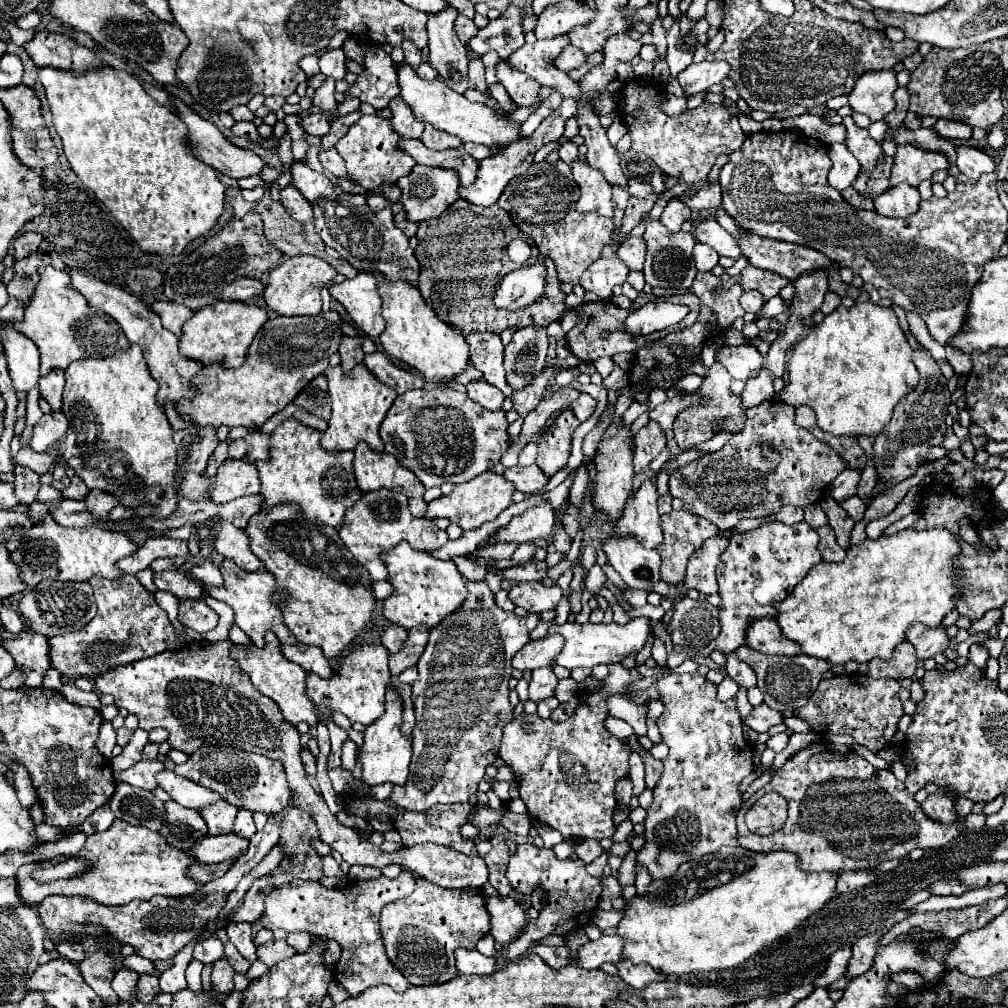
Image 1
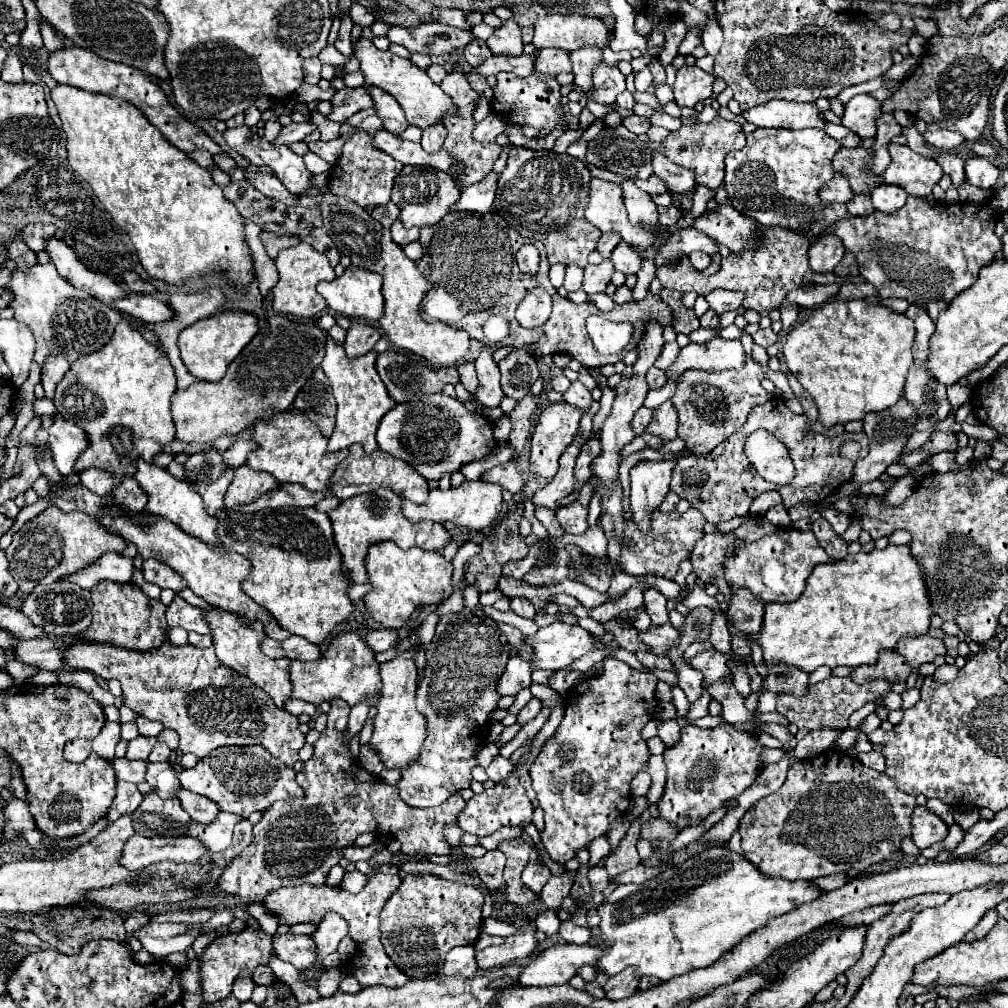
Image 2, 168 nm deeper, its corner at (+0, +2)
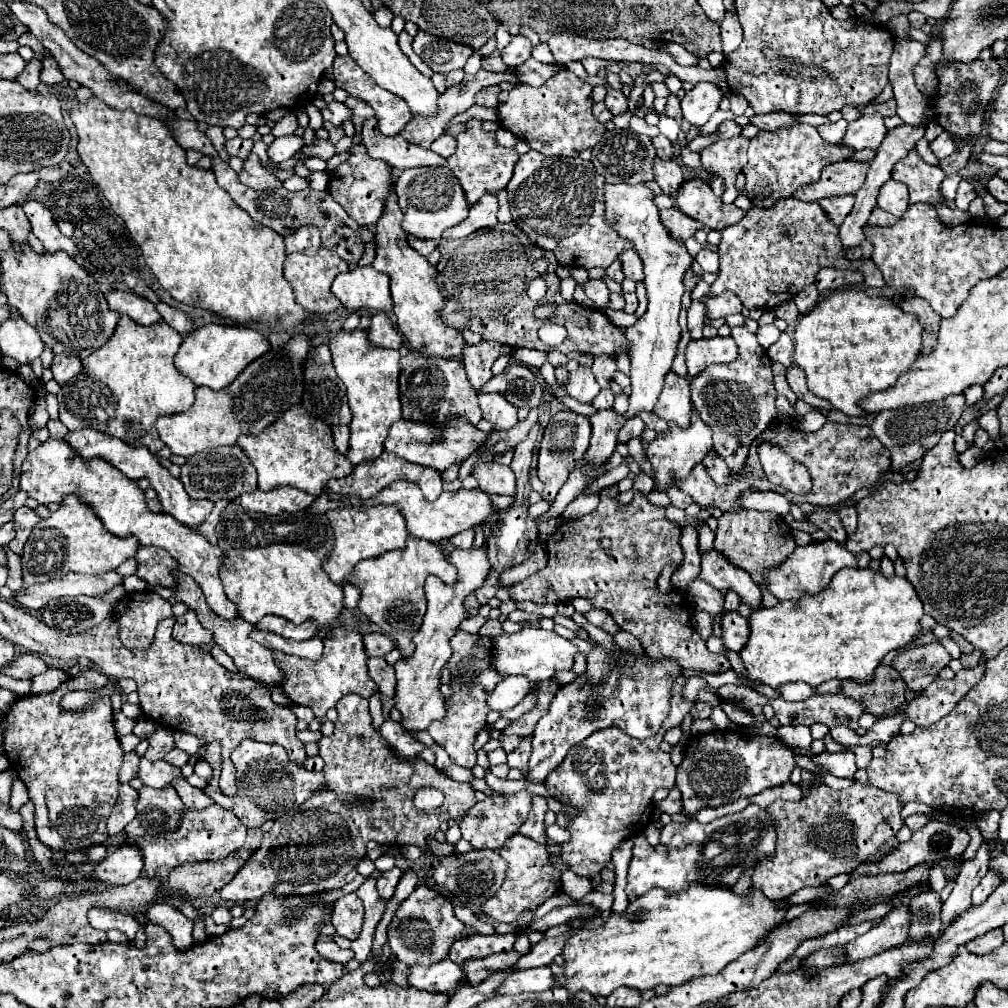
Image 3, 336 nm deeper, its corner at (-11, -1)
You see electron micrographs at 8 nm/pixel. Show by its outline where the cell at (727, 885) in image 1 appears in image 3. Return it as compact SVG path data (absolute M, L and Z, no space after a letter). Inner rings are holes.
M697 882L679 894L653 890L629 902L629 908L625 912L613 912L601 928L577 930L565 944L565 974L555 978L555 986L565 986L571 992L587 990L593 996L609 996L619 986L631 986L643 992L647 988L655 988L657 984L679 986L681 982L687 982L695 976L717 974L719 970L723 970L723 966L727 966L727 962L751 950L751 946L755 946L761 936L773 930L787 914L787 908L789 906L785 902L769 900L757 888L749 888L749 894L745 898L735 894L733 888L705 886Z

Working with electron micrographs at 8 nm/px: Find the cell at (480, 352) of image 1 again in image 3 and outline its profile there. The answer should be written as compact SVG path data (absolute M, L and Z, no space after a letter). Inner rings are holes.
M481 394L479 404L483 418L489 420L495 430L509 430L517 424L517 408L503 398L503 394Z

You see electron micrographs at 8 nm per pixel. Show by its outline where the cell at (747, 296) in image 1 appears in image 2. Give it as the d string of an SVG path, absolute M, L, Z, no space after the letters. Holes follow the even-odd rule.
M716 289L710 295L706 295L706 301L710 305L710 309L718 315L726 313L726 311L736 311L742 305L744 295L736 293L736 291L728 291L728 289Z

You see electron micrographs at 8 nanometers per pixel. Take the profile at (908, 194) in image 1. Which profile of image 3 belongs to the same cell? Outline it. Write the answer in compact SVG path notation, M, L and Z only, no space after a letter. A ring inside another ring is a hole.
M889 180L881 186L879 190L879 198L877 198L877 206L895 214L897 218L901 218L907 208L909 208L909 196L907 196L907 186L903 186L901 182Z

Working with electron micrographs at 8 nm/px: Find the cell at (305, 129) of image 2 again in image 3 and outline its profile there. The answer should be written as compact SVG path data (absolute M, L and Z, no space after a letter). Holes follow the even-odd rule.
M283 136L283 138L277 138L271 146L269 146L269 158L279 164L279 162L285 162L289 160L297 150L301 150L305 146L305 140L301 136Z

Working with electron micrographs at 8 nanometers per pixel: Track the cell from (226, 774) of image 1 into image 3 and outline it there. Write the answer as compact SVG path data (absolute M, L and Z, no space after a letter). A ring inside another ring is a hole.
M245 740L231 752L231 762L237 770L237 792L233 796L227 796L219 790L219 748L209 746L207 756L213 768L213 776L209 778L203 792L215 800L215 804L223 806L225 810L231 810L247 828L261 826L265 820L275 820L283 812L303 804L315 790L323 786L323 774L311 772L305 766L295 766L289 758L283 746L273 742L257 742L257 740Z

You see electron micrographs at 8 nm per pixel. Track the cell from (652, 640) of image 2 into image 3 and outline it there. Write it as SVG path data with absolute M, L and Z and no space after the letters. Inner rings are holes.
M617 486L605 488L601 492L599 506L579 518L563 522L555 534L547 540L549 562L543 570L535 572L527 580L519 582L511 590L511 598L531 600L535 604L565 602L577 596L589 598L595 608L607 610L621 630L631 632L643 646L649 658L673 660L681 668L701 670L705 674L721 674L731 668L723 654L713 654L707 650L705 642L697 632L693 632L691 617L694 610L688 603L688 614L684 612L684 593L657 593L657 576L667 564L683 562L683 548L679 538L683 528L665 516L665 508L651 504L647 494L635 494L629 504L617 504L613 496ZM609 538L611 546L601 548L599 540ZM681 607L680 614L676 609Z

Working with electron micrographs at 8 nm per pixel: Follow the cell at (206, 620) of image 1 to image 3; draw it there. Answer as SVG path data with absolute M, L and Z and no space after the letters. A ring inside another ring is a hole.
M187 610L185 614L181 614L173 626L173 634L175 640L179 642L187 642L187 644L211 644L213 642L213 634L203 628L197 620L197 614L193 610Z

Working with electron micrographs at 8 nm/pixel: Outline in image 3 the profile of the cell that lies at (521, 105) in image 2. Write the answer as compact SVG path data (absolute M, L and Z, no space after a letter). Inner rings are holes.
M563 70L547 84L533 88L529 84L517 84L499 94L499 122L505 130L517 138L529 142L529 146L545 156L579 156L585 148L593 148L605 134L605 126L591 114L591 84L579 80L573 72Z

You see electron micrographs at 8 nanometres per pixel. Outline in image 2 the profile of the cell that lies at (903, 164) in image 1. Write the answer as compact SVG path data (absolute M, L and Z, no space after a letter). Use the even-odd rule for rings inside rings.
M890 143L890 157L892 163L882 175L884 181L904 187L912 197L928 197L942 177L942 167L934 159L926 159L906 145Z

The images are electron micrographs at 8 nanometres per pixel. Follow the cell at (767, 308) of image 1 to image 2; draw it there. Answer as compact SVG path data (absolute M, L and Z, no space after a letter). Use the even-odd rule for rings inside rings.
M814 285L808 289L796 289L788 293L786 299L800 307L812 309L812 307L822 305L826 299L832 299L834 295L838 295L838 291L840 291L840 285Z

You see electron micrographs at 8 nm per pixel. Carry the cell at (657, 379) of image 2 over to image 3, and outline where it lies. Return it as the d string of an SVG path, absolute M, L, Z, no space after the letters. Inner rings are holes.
M669 372L659 400L653 408L653 414L667 422L675 422L679 428L685 430L691 424L691 410L693 404L689 394L689 382L677 376L675 372Z

